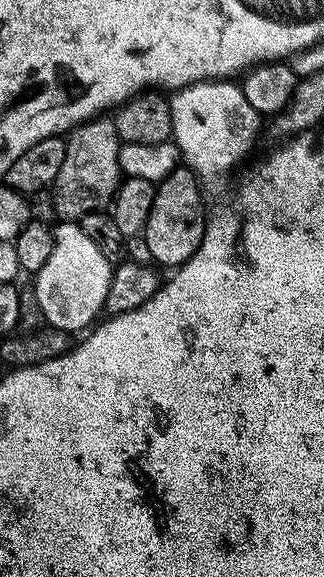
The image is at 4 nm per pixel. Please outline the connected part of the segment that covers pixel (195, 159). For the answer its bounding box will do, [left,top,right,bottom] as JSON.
[169,81,264,184]

